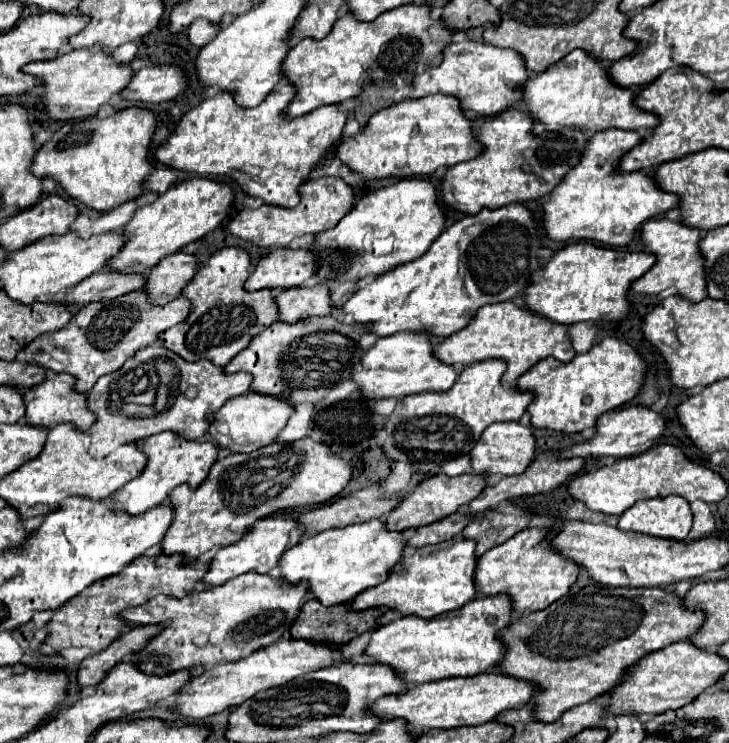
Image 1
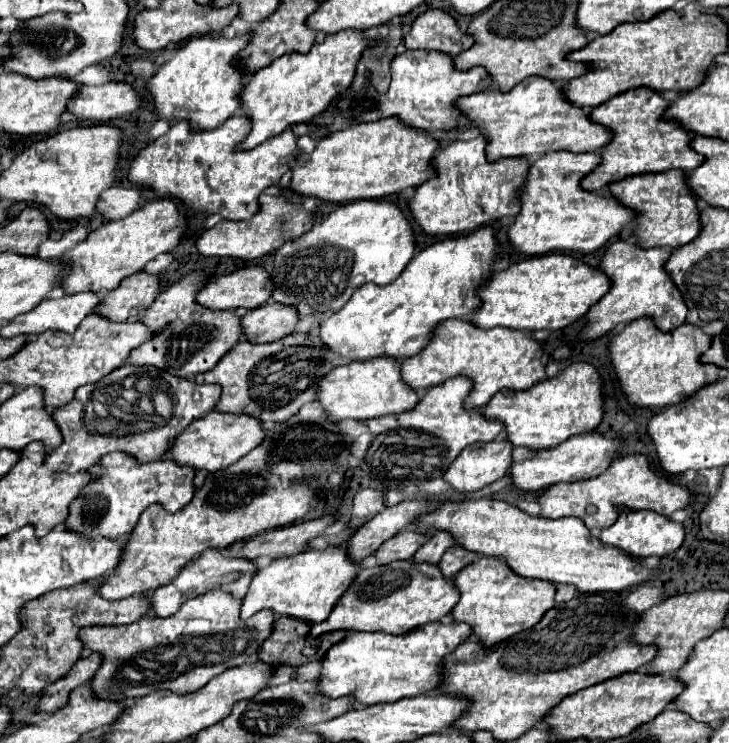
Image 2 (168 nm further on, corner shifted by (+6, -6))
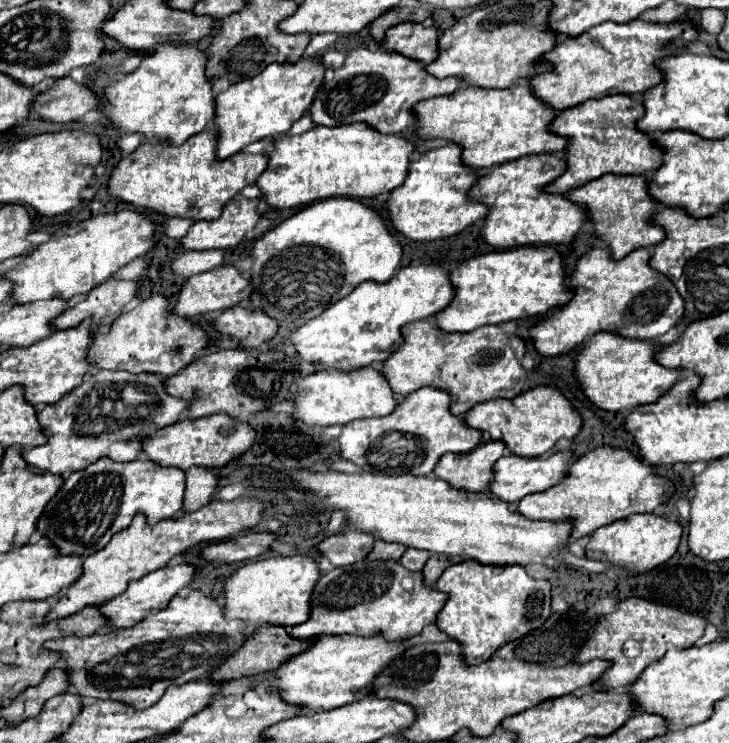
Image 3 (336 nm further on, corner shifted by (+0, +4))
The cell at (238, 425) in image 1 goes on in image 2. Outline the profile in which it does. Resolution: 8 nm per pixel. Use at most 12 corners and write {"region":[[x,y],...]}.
{"region":[[209,412],[171,460],[215,474],[263,442],[255,418]]}

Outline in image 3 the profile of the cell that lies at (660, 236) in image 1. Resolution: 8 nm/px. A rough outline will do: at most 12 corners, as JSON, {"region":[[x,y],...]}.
{"region":[[587,252],[575,296],[529,332],[565,354],[597,332],[663,336],[683,298],[647,266]]}

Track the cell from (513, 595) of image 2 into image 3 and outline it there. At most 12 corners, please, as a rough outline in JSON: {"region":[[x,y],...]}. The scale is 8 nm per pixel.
{"region":[[449,566],[437,626],[469,664],[539,628],[551,584],[523,566]]}

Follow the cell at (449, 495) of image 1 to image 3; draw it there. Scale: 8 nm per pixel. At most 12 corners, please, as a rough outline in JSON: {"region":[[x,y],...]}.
{"region":[[345,530],[327,536],[319,552],[333,566],[365,560],[375,538]]}

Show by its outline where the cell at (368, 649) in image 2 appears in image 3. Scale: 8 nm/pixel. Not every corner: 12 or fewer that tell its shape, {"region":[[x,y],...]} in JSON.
{"region":[[317,636],[285,662],[277,690],[305,710],[371,696],[411,640]]}

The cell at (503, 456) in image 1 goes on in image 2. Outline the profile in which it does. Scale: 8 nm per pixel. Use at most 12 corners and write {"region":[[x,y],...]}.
{"region":[[509,442],[467,446],[445,470],[457,492],[505,476]]}

